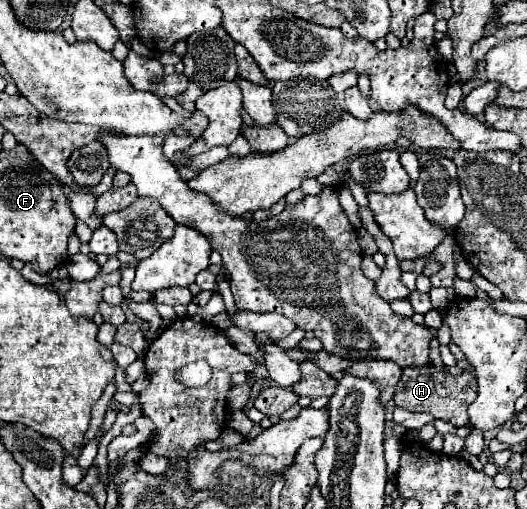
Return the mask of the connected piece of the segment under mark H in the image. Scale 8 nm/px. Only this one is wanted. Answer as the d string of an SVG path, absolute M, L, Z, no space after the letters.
M426 364L420 368L414 368L414 366L404 368L394 394L394 402L398 408L410 410L410 412L428 412L434 418L450 422L454 426L466 426L470 422L468 406L476 400L476 396L478 396L478 382L474 374L466 372L460 376L452 376L452 374L444 374L434 364Z

